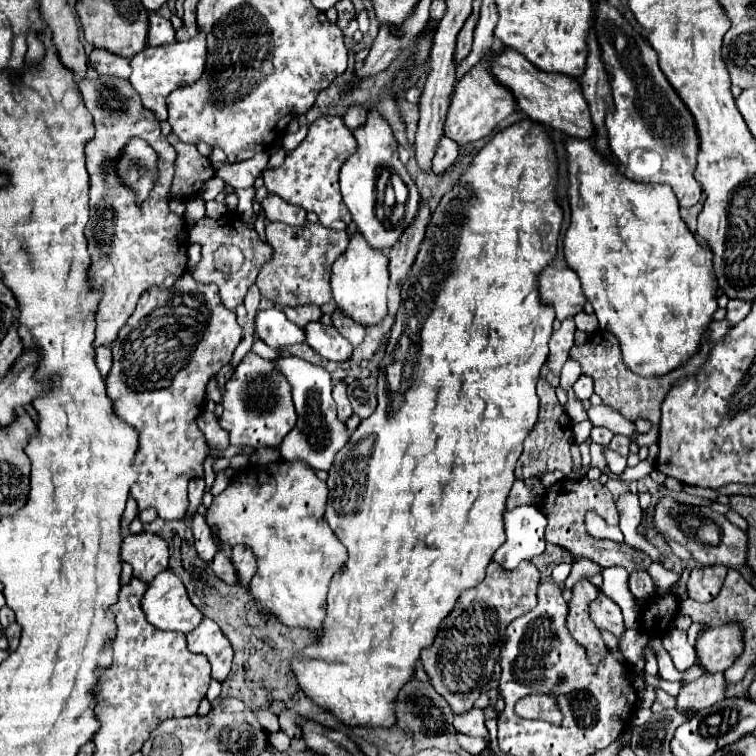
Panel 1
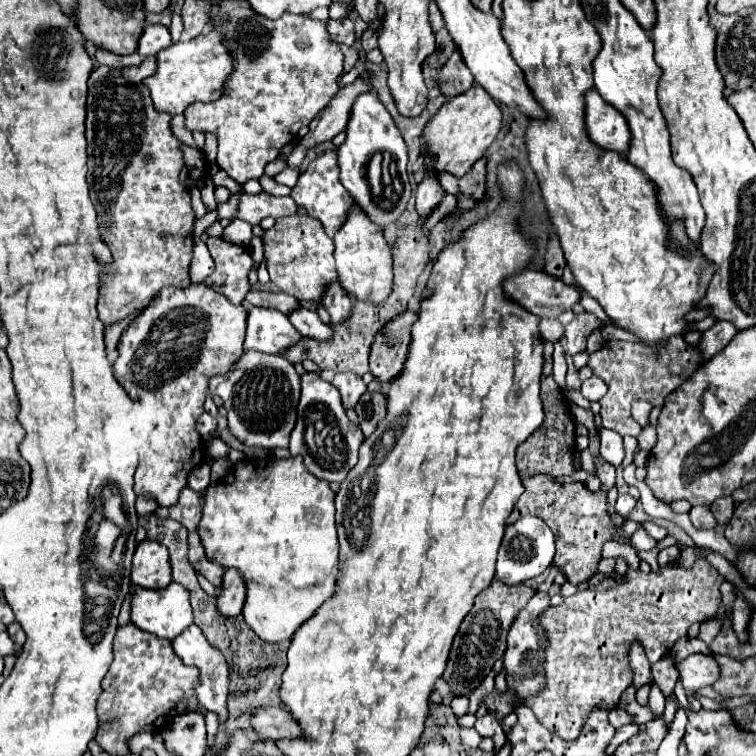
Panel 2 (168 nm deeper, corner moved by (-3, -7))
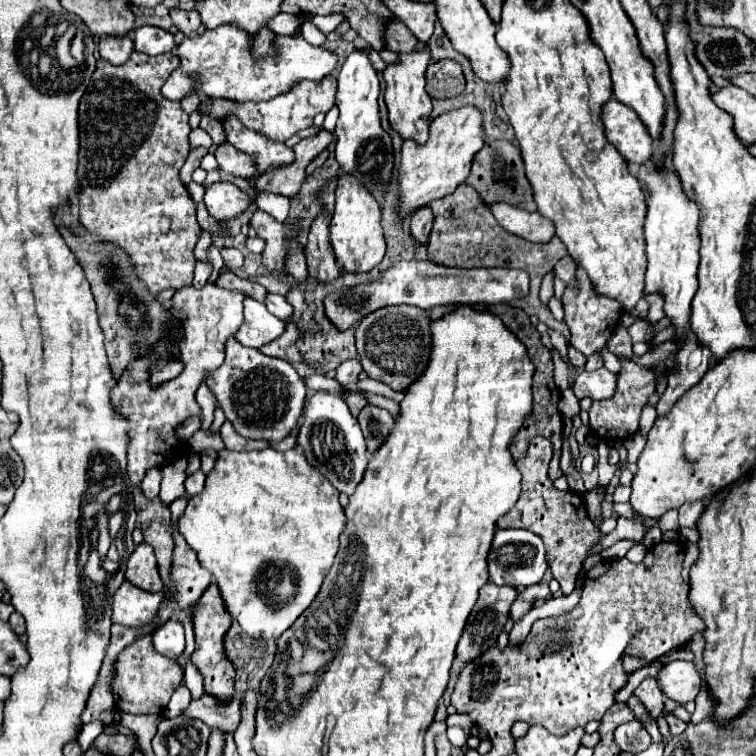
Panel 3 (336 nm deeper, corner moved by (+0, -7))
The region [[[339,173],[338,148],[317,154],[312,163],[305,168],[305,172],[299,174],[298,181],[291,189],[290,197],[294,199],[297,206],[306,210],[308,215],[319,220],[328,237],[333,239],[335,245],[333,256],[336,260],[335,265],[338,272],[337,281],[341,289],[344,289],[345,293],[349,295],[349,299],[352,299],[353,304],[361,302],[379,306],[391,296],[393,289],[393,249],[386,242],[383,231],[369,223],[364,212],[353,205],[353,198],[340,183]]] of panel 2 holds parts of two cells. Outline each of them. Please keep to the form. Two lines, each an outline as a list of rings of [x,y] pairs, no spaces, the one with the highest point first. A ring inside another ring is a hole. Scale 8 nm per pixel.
[[[338,148],[326,150],[322,154],[317,154],[312,163],[305,168],[305,172],[299,174],[298,181],[292,187],[290,194],[297,206],[306,210],[308,215],[322,223],[326,234],[332,239],[344,226],[353,206],[353,198],[340,183],[339,173]]]
[[[356,205],[348,213],[344,226],[333,239],[333,256],[338,272],[337,281],[341,289],[349,295],[353,304],[370,303],[379,306],[391,296],[393,289],[393,249],[386,242],[383,231],[378,230]]]

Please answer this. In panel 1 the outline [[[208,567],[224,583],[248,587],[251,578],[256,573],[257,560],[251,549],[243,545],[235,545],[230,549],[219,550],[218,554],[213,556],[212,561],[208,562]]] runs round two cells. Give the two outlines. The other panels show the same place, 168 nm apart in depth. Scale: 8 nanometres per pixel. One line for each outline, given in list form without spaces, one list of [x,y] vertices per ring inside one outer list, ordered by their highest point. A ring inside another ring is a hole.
[[[235,545],[229,549],[229,552],[231,562],[237,573],[238,584],[248,587],[251,578],[256,573],[257,560],[255,560],[251,549],[243,545]]]
[[[222,548],[219,550],[218,554],[213,556],[212,561],[208,562],[208,567],[224,583],[228,583],[229,585],[238,584],[237,573],[230,559],[229,549]]]

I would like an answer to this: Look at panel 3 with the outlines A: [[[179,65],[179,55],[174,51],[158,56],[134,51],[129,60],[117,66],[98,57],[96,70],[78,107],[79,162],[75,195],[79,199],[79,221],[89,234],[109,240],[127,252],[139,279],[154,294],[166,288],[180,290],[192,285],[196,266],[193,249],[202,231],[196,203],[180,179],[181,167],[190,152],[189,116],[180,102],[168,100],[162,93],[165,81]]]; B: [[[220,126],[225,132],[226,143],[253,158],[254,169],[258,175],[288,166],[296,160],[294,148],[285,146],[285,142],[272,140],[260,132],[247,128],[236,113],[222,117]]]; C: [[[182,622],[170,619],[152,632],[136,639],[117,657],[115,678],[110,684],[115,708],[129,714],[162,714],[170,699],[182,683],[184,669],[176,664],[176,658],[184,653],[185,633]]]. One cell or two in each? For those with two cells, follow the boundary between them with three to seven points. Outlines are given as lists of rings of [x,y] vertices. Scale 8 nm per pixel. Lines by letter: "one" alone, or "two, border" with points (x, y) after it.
A: one
B: one
C: two, border (152, 635), (152, 647), (166, 657), (175, 659)

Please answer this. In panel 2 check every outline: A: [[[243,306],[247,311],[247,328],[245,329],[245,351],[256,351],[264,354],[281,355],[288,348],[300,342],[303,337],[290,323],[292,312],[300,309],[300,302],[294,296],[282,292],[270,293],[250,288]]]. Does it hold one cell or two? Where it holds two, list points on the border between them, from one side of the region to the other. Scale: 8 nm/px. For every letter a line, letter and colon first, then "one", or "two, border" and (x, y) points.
A: two, border (248, 310), (253, 305), (271, 307), (289, 316)

